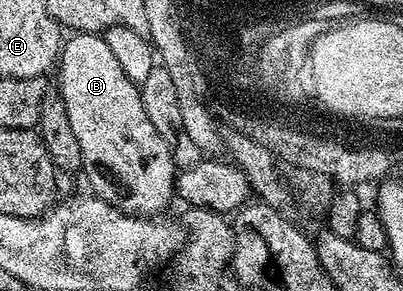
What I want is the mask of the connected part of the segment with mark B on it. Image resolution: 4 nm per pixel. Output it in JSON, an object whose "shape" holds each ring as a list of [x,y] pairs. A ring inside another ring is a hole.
{"shape":[[[74,32],[70,37],[73,38],[70,41],[68,38],[62,44],[59,54],[59,92],[67,107],[67,119],[71,119],[75,139],[79,139],[82,162],[86,166],[93,165],[97,173],[105,172],[113,180],[114,187],[125,192],[106,192],[104,199],[108,205],[113,205],[123,213],[132,213],[134,217],[146,219],[164,214],[169,200],[175,197],[175,162],[169,144],[161,138],[159,131],[155,131],[151,119],[147,119],[138,82],[127,79],[123,67],[119,67],[119,59],[115,59],[111,47],[107,47],[104,36]]]}

